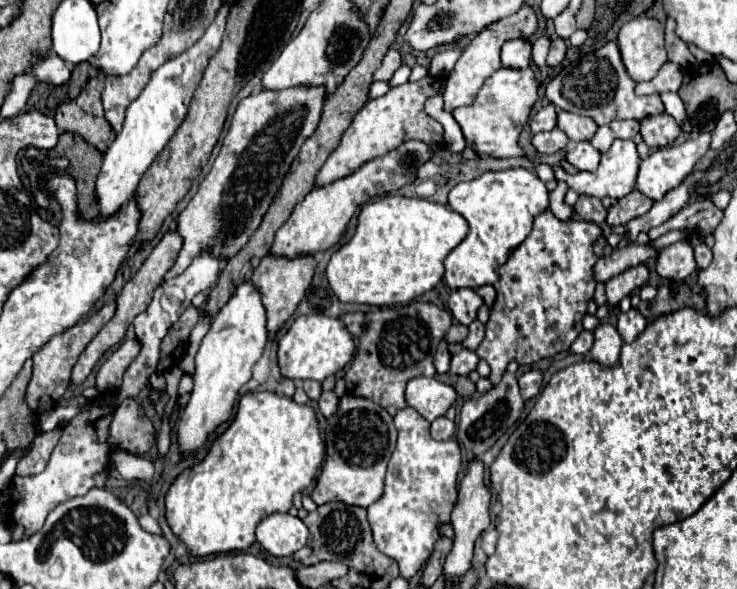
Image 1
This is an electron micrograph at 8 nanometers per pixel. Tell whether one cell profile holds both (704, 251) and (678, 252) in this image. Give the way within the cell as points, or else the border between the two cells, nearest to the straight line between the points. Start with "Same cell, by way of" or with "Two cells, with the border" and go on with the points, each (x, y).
Two cells, with the border (694, 243), (694, 254), (698, 270)

